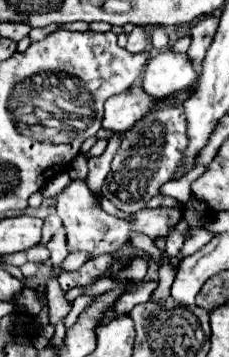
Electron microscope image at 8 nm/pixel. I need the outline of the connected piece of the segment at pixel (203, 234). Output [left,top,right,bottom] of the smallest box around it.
[171,227,213,267]

